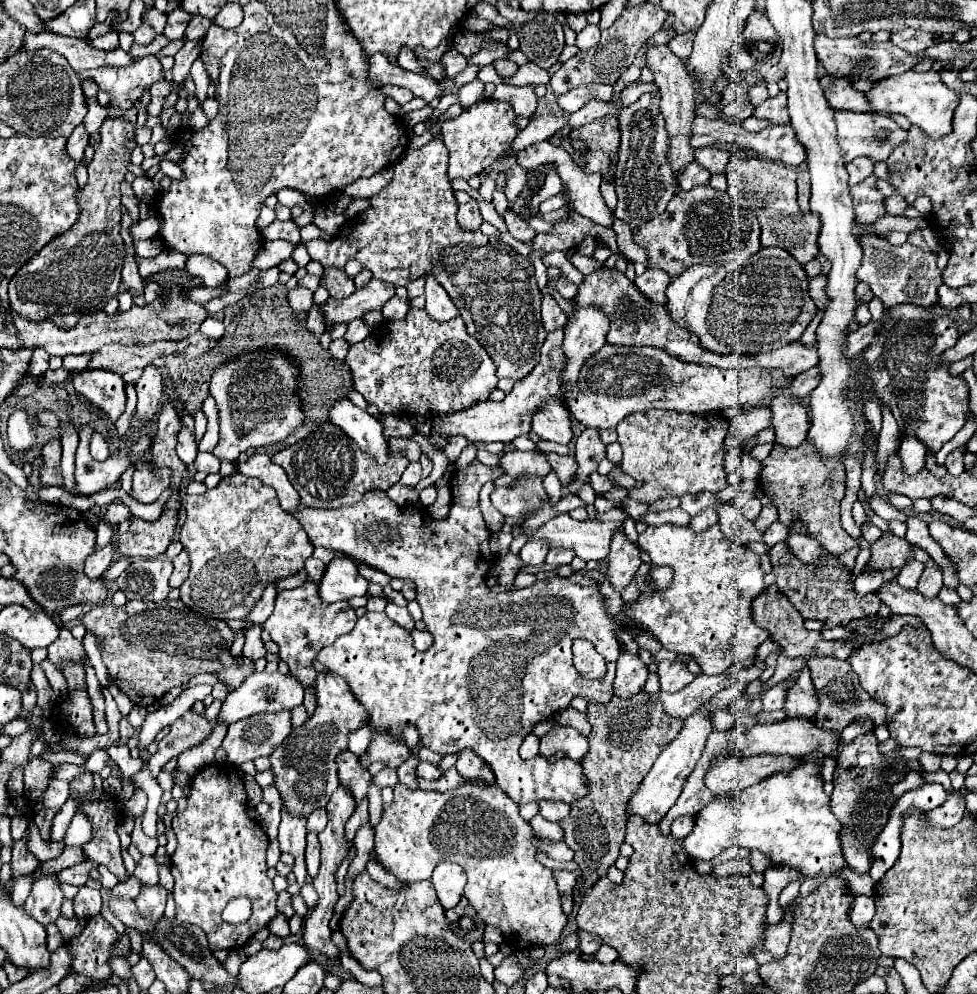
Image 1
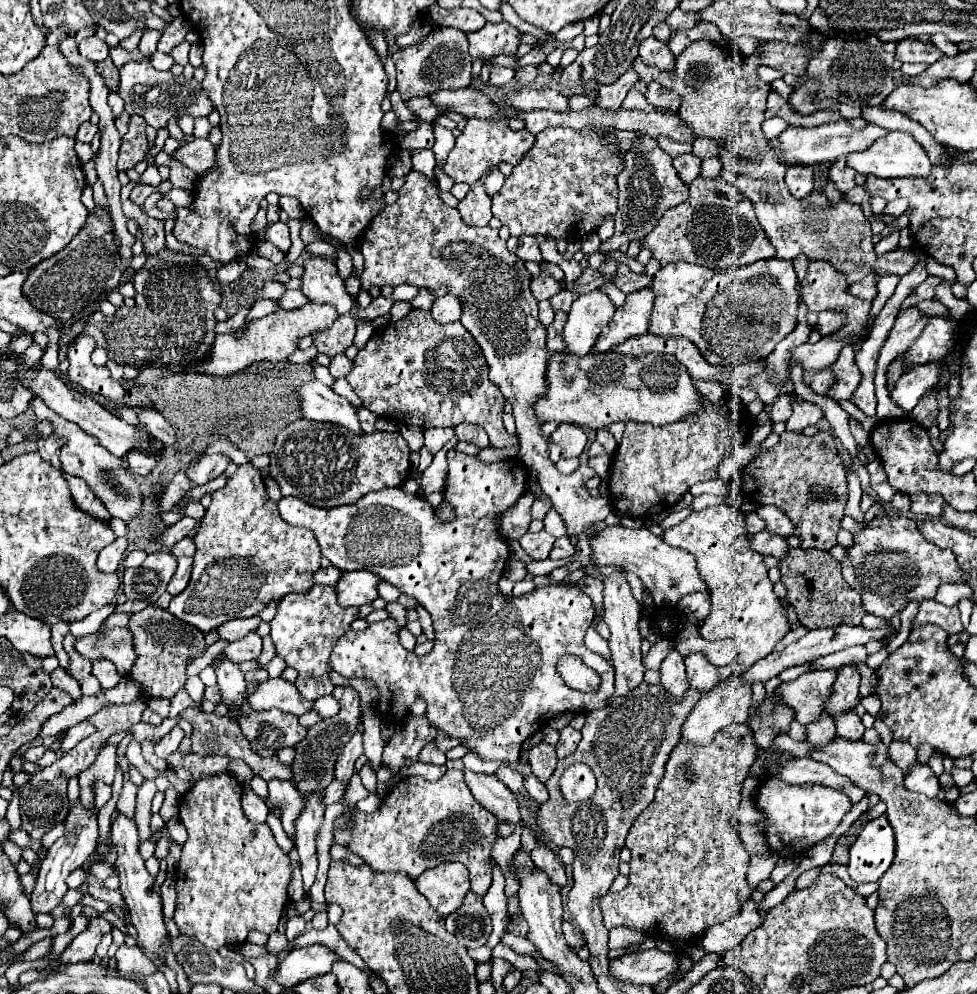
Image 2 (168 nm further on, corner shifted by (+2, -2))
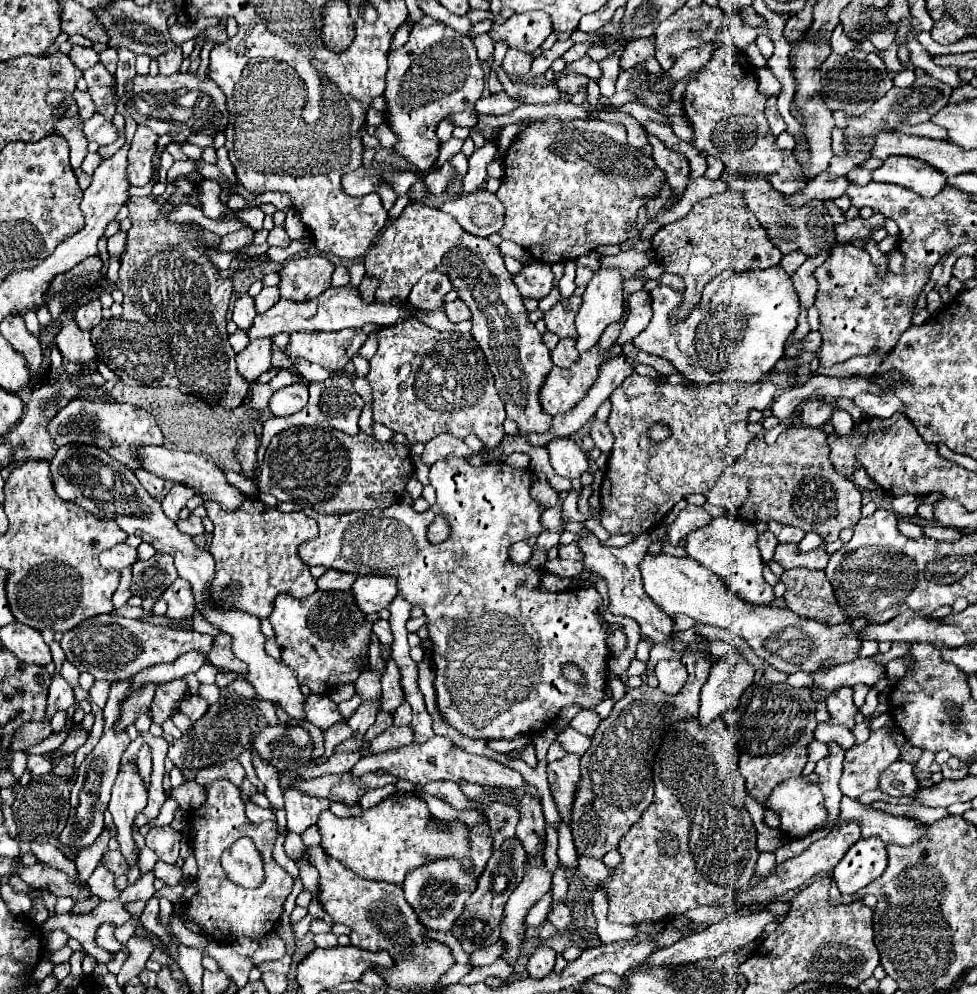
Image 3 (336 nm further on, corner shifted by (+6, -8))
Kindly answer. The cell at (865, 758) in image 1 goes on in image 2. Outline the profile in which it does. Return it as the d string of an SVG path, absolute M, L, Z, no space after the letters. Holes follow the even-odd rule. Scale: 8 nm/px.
M845 711L845 715L839 715L833 721L835 721L839 737L849 739L849 741L859 741L863 737L865 727L863 727L863 723L855 711Z

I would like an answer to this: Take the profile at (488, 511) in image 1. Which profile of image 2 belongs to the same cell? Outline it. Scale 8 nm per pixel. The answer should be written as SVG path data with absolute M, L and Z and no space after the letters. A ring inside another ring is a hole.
M525 493L523 499L517 501L517 505L511 511L505 511L499 519L499 533L507 539L507 541L517 541L531 523L531 505L533 505L535 497L531 493Z

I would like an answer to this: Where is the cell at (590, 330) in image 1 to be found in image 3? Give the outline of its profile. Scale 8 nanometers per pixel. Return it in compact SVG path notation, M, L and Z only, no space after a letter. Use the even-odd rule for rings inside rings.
M597 269L593 279L589 281L589 285L583 293L581 309L575 315L575 327L577 327L577 335L579 335L575 339L575 347L579 349L579 353L593 347L599 341L605 327L615 323L621 317L621 313L623 313L623 287L621 287L621 281L623 281L623 277L621 277L619 269Z

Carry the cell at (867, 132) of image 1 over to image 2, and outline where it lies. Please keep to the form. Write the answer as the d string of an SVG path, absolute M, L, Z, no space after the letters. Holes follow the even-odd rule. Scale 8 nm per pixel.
M891 131L885 137L877 139L867 151L847 155L847 165L853 167L857 173L885 177L885 179L891 179L891 177L925 177L931 171L931 161L927 157L925 149L909 133L903 133L903 131Z

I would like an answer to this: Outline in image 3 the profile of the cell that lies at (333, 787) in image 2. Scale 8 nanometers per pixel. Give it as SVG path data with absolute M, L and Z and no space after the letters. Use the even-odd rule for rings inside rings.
M433 737L429 741L425 741L425 745L405 745L399 749L391 749L385 753L377 753L377 755L369 755L369 757L361 757L359 763L349 771L351 777L363 777L365 773L373 773L373 771L385 771L391 773L395 777L407 779L411 783L417 785L425 785L429 781L457 781L457 779L465 779L469 783L475 785L491 785L491 787L509 787L515 791L523 791L527 789L527 781L513 769L509 769L507 765L501 765L489 757L481 757L481 755L471 755L461 751L459 747L453 747L453 743L447 737Z

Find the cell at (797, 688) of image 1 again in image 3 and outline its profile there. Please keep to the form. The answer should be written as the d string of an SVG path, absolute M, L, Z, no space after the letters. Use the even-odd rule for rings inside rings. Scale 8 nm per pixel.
M829 743L829 755L821 761L817 761L815 773L821 777L821 791L825 795L825 805L829 809L829 821L825 827L835 825L837 813L839 813L839 801L841 801L841 789L839 789L839 779L841 779L841 763L843 763L843 749L837 743Z

